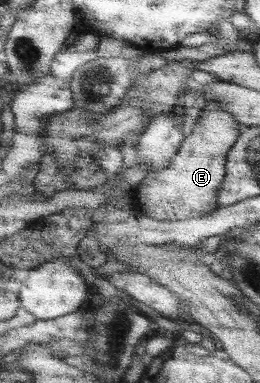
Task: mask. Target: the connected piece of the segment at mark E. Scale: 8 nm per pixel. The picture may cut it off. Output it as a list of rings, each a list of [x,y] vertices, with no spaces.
[[[210,101],[202,110],[192,134],[189,134],[181,143],[179,153],[173,157],[168,166],[160,170],[153,170],[137,188],[136,206],[139,213],[163,221],[183,221],[199,219],[221,208],[219,196],[227,175],[228,159],[230,152],[234,150],[242,135],[243,127],[242,123],[230,111],[222,108],[221,103]]]

